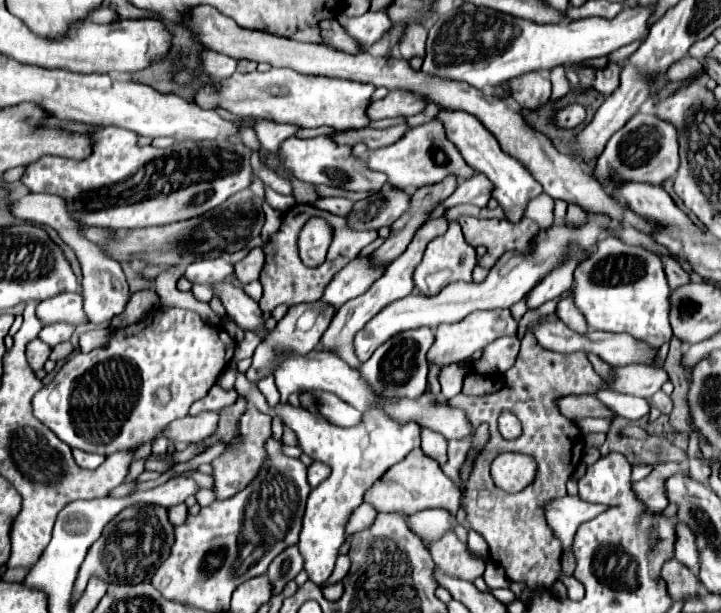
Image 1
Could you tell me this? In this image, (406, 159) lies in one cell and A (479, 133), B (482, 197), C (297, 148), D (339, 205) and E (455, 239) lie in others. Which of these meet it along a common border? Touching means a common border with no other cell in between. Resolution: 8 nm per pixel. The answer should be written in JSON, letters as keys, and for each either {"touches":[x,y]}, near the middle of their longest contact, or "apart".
{"A":{"touches":[455,146]},"B":{"touches":[468,177]},"C":{"touches":[377,170]},"D":"apart","E":"apart"}

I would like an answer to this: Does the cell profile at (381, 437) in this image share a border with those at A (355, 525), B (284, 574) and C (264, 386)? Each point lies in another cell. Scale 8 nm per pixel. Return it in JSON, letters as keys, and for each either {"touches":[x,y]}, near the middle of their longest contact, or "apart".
{"A":{"touches":[349,516]},"B":{"touches":[301,557]},"C":{"touches":[268,403]}}

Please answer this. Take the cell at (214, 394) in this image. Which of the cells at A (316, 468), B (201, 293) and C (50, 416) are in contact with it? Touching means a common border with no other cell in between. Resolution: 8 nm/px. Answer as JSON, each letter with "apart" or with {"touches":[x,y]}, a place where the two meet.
{"A":"apart","B":"apart","C":{"touches":[200,397]}}

